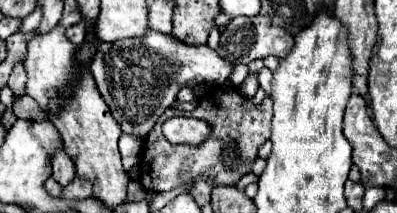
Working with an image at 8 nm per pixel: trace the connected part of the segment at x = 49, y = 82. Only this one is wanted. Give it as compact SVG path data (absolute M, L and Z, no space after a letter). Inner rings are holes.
M56 26L50 34L44 36L34 36L28 42L28 56L24 60L24 68L28 74L28 82L26 82L26 94L32 96L40 108L44 108L48 112L48 96L46 90L64 90L70 92L68 84L74 78L74 74L78 74L76 70L76 60L74 60L74 50L76 46L64 36L64 28Z

